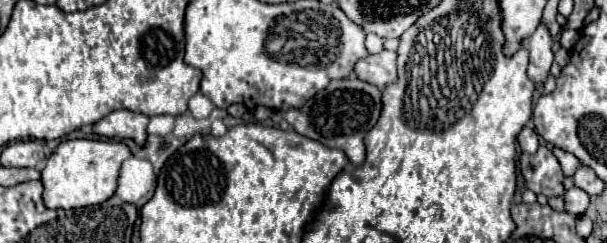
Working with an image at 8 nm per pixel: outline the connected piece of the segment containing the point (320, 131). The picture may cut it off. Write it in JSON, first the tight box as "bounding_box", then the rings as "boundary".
{"bounding_box":[284,78,382,166],"boundary":[[[344,78],[344,80],[332,80],[324,90],[320,90],[320,94],[310,98],[304,106],[286,110],[284,118],[288,124],[292,124],[292,128],[298,134],[318,140],[328,148],[342,150],[354,166],[360,166],[366,158],[364,136],[378,122],[380,110],[382,102],[380,102],[380,90],[376,86],[362,82],[358,78]]]}

